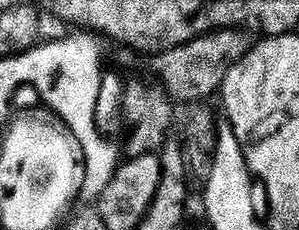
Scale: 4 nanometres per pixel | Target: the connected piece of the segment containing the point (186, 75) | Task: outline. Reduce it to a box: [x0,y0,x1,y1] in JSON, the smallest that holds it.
[151,29,253,103]

